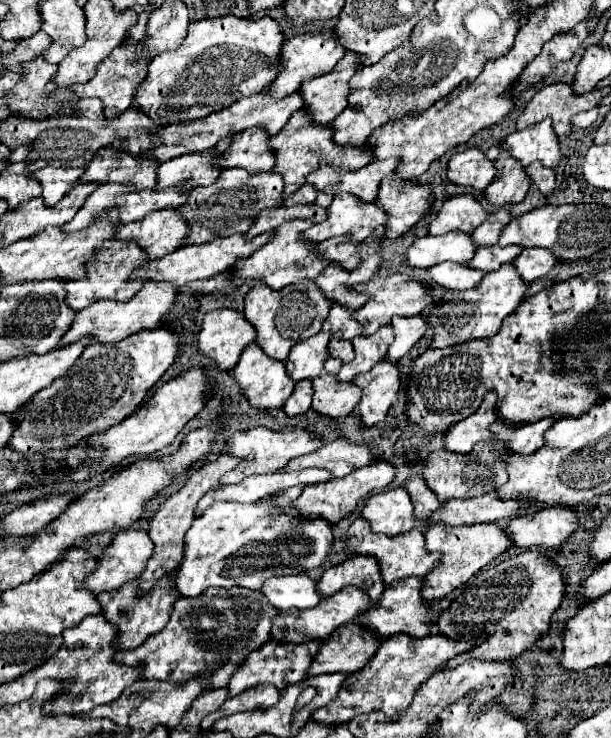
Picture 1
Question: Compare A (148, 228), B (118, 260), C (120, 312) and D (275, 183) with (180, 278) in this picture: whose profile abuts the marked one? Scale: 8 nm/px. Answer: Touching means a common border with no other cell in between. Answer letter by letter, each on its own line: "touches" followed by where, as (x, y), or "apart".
A: touches (167, 253)
B: touches (137, 269)
C: touches (164, 281)
D: touches (214, 238)

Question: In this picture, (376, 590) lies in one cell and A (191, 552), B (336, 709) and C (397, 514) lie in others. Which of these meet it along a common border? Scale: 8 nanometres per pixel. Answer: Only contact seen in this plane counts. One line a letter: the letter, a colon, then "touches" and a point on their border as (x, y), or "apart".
A: touches (318, 590)
B: apart
C: apart

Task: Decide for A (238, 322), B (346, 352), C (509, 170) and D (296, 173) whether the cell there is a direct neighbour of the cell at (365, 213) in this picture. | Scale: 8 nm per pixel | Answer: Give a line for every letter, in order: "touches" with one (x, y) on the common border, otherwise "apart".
A: apart
B: apart
C: apart
D: apart

